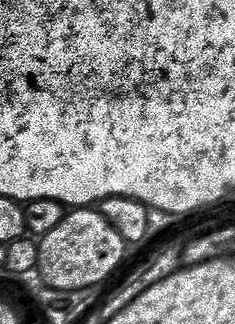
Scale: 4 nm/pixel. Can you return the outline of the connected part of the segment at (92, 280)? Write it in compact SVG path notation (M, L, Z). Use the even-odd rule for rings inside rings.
M78 207L67 212L66 217L60 223L60 227L55 227L53 231L48 231L38 241L38 267L37 272L42 273L42 277L47 286L60 291L80 291L93 285L105 286L105 281L117 271L122 265L122 260L126 257L128 246L124 238L104 219L101 212L94 207Z

